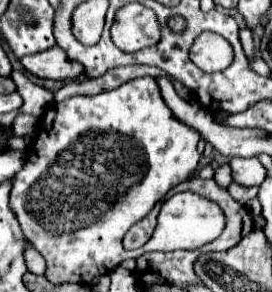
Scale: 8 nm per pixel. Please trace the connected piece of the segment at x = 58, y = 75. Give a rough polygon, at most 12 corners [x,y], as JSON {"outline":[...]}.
{"outline":[[60,46],[22,58],[38,78],[74,80],[84,66]]}

